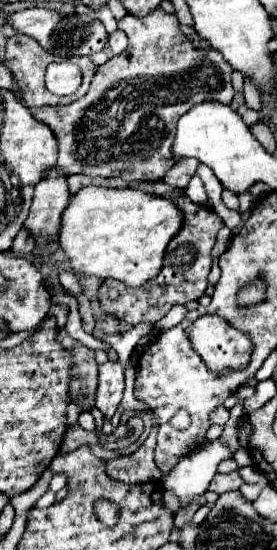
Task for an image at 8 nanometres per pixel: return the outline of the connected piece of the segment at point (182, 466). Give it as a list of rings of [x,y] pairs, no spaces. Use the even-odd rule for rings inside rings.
[[[220,440],[204,442],[194,450],[194,454],[184,456],[170,474],[160,480],[160,484],[164,490],[174,492],[180,500],[180,508],[186,510],[196,498],[208,492],[218,462],[228,456],[232,456],[232,452]]]

